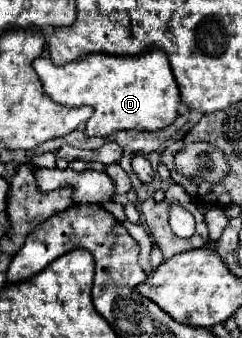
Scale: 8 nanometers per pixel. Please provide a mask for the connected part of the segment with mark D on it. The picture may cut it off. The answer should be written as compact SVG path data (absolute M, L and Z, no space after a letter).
M154 48L142 56L108 56L108 54L90 54L80 58L78 62L70 62L64 66L54 66L50 58L36 58L34 70L44 86L44 92L58 104L66 106L82 106L88 104L94 108L92 118L88 120L88 136L110 136L118 130L160 130L170 126L178 116L180 94L178 86L168 62L168 56Z

